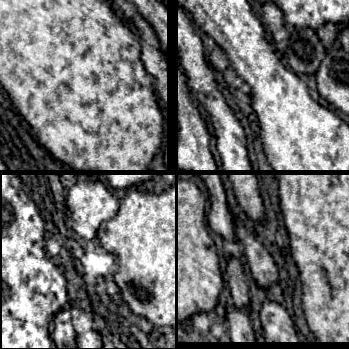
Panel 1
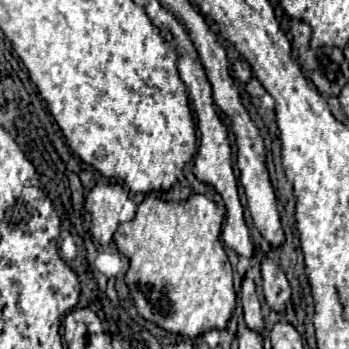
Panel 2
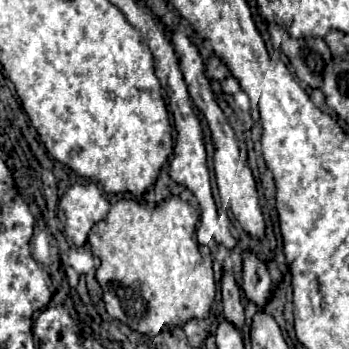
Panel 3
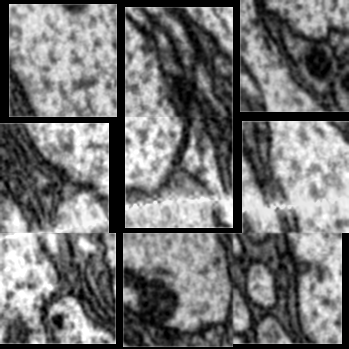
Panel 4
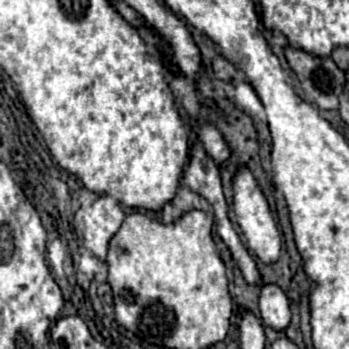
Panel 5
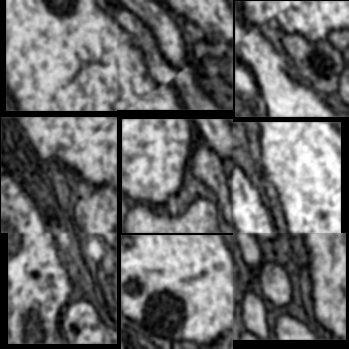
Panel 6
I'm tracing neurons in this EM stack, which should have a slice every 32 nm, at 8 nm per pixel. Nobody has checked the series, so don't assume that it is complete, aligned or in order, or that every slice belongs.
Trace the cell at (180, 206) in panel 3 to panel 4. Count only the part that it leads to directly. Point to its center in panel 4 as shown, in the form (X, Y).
(172, 268)

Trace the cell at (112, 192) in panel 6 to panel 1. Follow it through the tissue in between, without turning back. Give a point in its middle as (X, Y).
(88, 203)

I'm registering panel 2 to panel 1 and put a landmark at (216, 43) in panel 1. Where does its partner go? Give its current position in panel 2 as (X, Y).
(240, 56)

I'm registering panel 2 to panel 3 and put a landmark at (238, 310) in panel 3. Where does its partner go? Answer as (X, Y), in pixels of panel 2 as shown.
(260, 322)

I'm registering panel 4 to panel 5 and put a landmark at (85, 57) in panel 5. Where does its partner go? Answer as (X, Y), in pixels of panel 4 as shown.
(85, 48)

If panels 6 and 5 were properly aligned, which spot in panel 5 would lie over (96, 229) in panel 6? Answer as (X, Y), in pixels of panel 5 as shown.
(96, 239)

